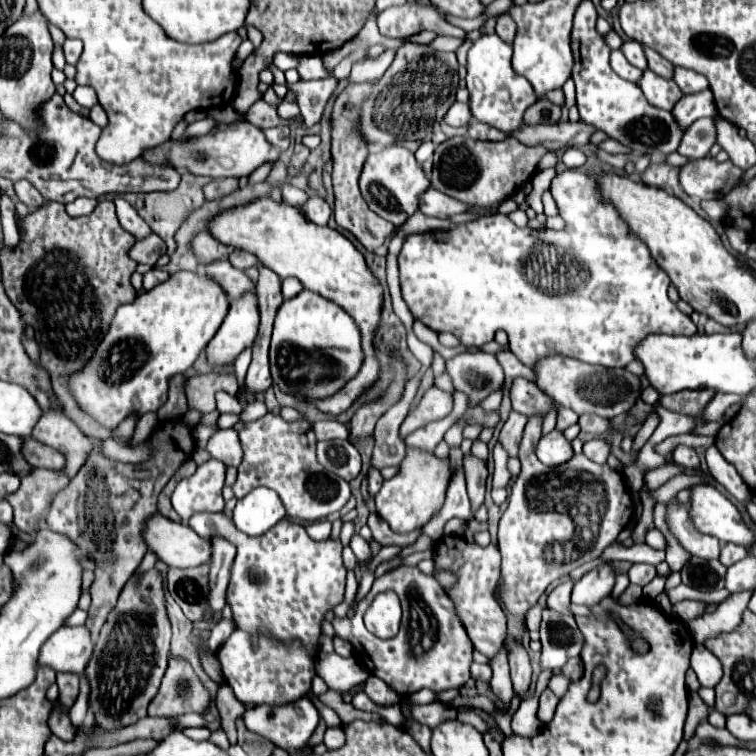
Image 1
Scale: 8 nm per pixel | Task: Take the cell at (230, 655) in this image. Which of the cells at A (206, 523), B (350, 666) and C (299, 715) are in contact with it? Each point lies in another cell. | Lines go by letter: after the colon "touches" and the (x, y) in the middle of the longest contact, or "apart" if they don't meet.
A: touches (273, 639)
B: touches (314, 665)
C: touches (281, 705)

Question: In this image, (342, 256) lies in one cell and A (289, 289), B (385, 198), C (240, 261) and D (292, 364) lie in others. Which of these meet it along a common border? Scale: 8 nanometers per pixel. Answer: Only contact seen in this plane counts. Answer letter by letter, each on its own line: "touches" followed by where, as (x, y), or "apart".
A: touches (295, 278)
B: apart
C: touches (248, 252)
D: touches (359, 335)

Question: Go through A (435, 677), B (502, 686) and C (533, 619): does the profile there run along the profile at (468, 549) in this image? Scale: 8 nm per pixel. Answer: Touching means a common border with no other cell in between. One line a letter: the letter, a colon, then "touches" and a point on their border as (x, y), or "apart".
A: touches (459, 619)
B: touches (499, 648)
C: apart

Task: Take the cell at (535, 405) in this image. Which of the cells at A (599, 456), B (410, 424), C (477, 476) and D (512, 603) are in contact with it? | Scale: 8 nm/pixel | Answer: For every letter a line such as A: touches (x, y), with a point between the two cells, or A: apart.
A: apart
B: apart
C: apart
D: touches (535, 415)

